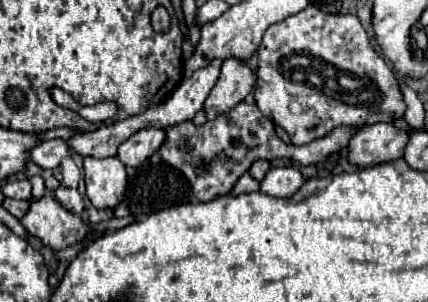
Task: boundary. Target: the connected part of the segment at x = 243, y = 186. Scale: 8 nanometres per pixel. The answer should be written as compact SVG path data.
M246 172L238 182L236 182L236 186L232 188L232 194L244 194L244 192L258 192L260 190L260 182L258 180L254 180L252 176L250 176L250 172Z

